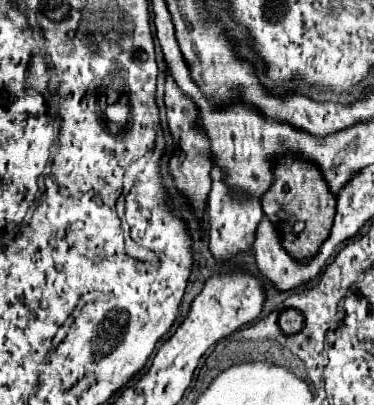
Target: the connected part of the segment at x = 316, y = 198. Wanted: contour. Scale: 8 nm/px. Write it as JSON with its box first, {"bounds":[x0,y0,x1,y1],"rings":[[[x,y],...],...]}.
{"bounds":[262,160,334,264],"rings":[[[282,160],[282,164],[278,164],[278,180],[274,180],[274,188],[266,192],[262,210],[276,226],[282,248],[300,264],[310,262],[318,254],[322,242],[328,240],[334,222],[334,198],[326,192],[326,184],[318,180],[318,172],[300,160]]]}

